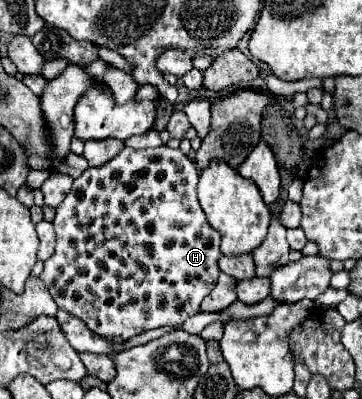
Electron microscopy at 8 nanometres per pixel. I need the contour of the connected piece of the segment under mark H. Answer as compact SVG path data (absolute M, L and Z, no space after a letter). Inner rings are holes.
M169 146L147 148L147 150L123 148L107 164L103 164L99 168L87 168L79 178L75 178L71 192L57 206L57 214L55 214L55 220L53 220L53 226L55 226L55 232L57 232L55 254L45 262L45 268L39 276L43 280L43 284L47 286L47 290L51 292L57 306L75 314L75 316L79 316L83 322L87 322L87 326L95 334L111 336L111 340L129 340L131 336L137 336L137 334L141 334L145 330L151 330L151 328L163 328L163 326L177 328L189 316L197 314L201 300L215 286L215 280L219 276L219 264L217 262L219 262L219 256L221 256L221 250L219 250L221 236L219 236L219 232L215 232L215 228L211 228L211 224L207 224L207 218L203 216L203 208L197 200L197 180L199 180L199 174L197 174L195 162L189 156L185 156L179 148L169 148Z

